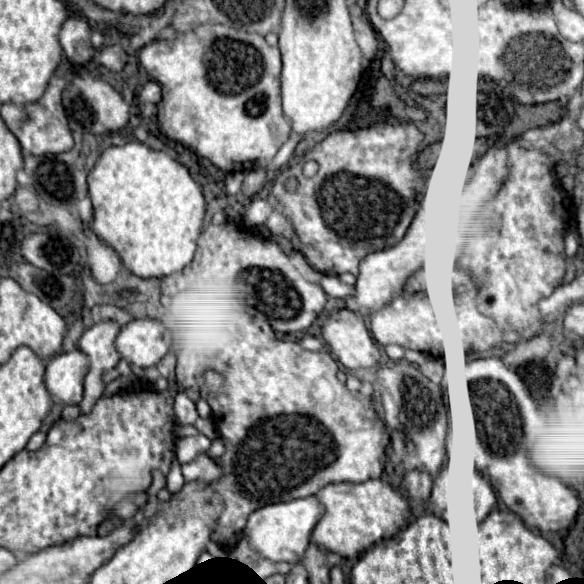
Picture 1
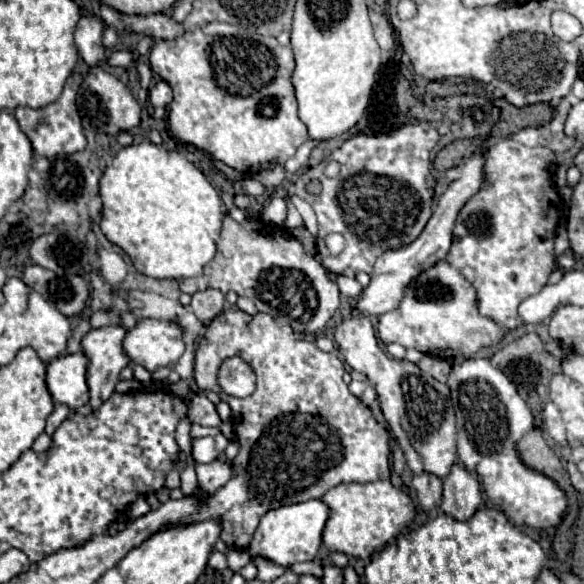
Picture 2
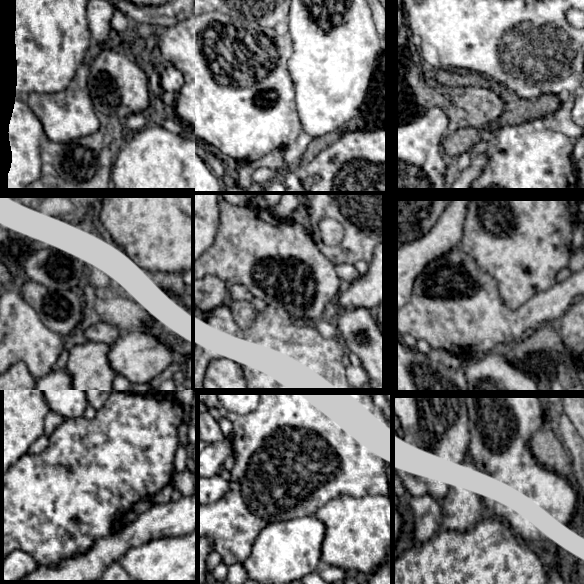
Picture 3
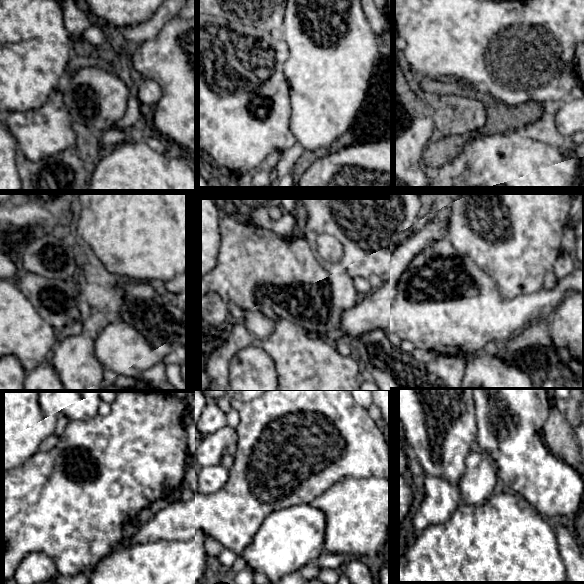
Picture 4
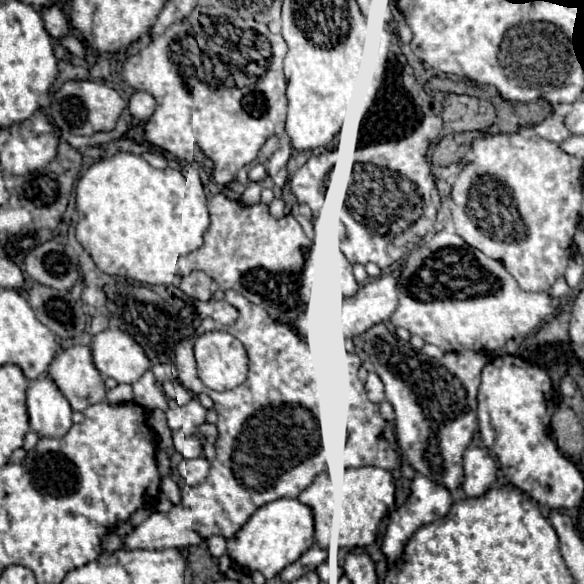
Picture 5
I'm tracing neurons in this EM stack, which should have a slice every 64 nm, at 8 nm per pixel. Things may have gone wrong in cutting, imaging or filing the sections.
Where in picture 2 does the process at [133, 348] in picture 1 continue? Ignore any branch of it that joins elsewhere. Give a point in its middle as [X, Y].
[151, 344]

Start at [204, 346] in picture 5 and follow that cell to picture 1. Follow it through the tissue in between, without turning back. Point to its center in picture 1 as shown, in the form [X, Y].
[213, 381]

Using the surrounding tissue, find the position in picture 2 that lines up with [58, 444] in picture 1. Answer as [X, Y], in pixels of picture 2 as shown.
[65, 444]

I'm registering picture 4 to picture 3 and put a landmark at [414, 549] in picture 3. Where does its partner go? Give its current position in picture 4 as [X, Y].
[431, 526]

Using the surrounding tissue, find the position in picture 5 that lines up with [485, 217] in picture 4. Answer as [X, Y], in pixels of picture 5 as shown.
[493, 214]

